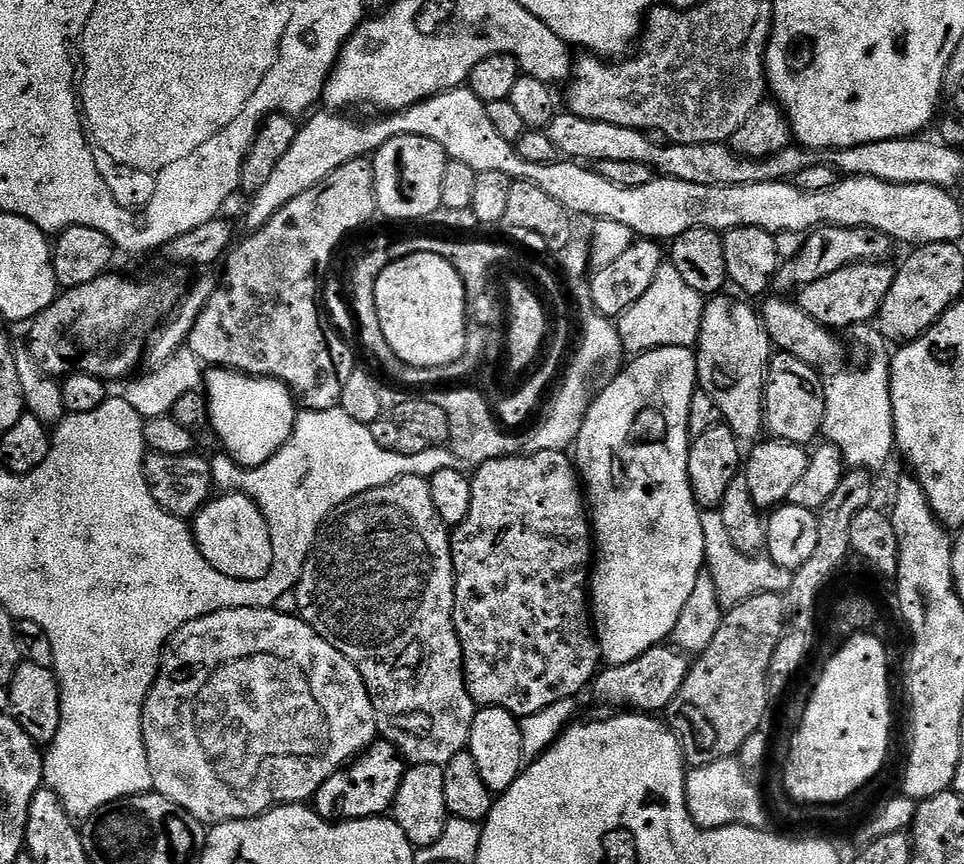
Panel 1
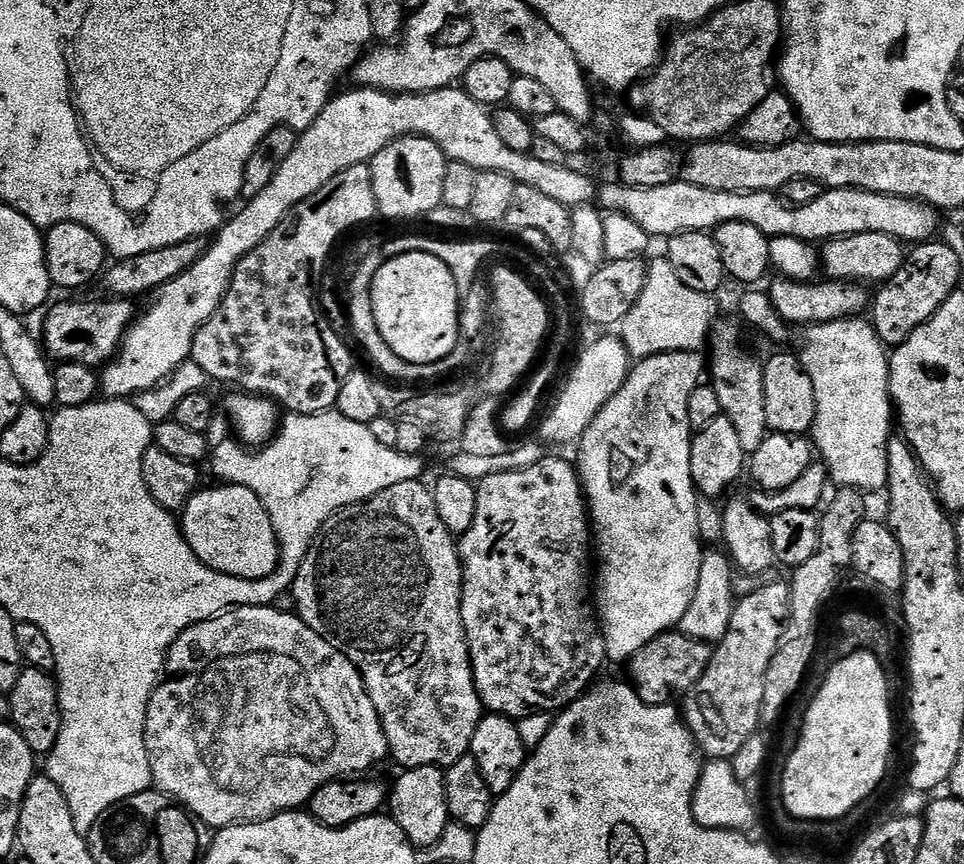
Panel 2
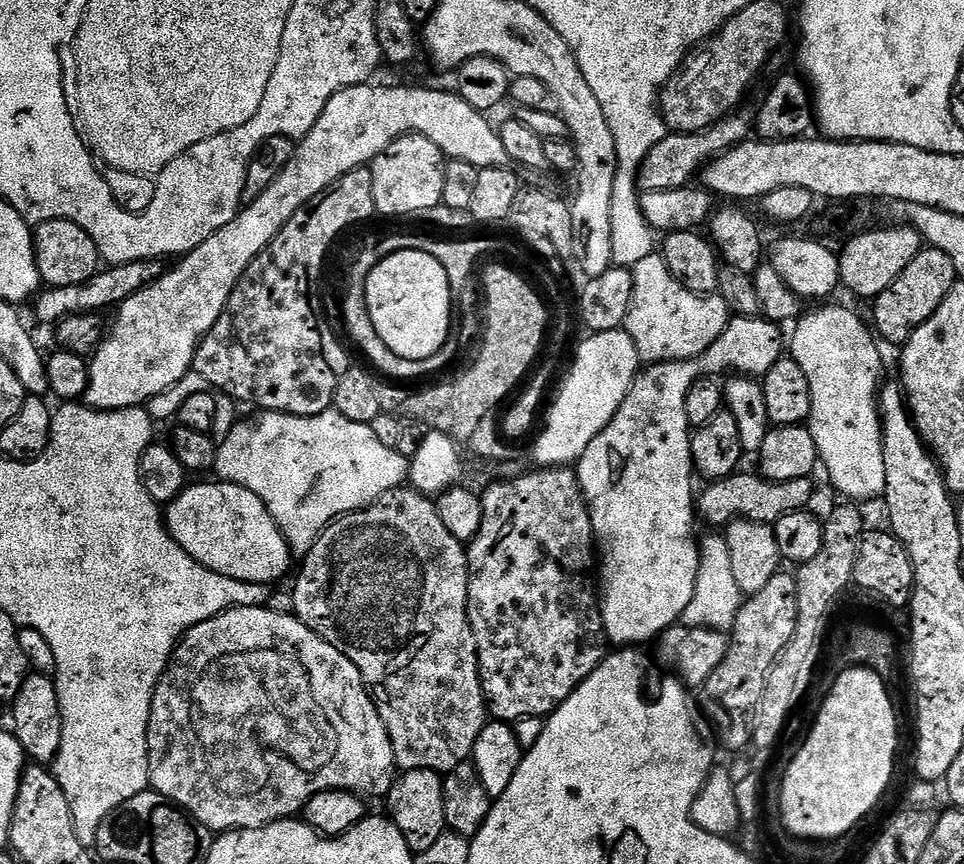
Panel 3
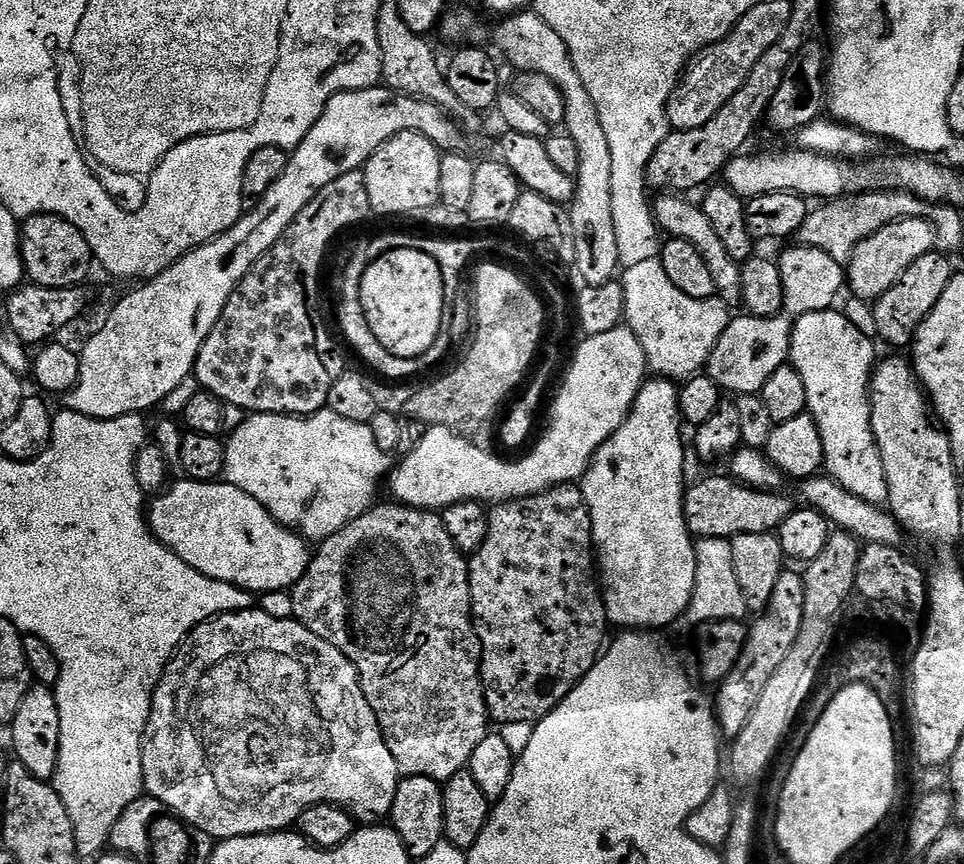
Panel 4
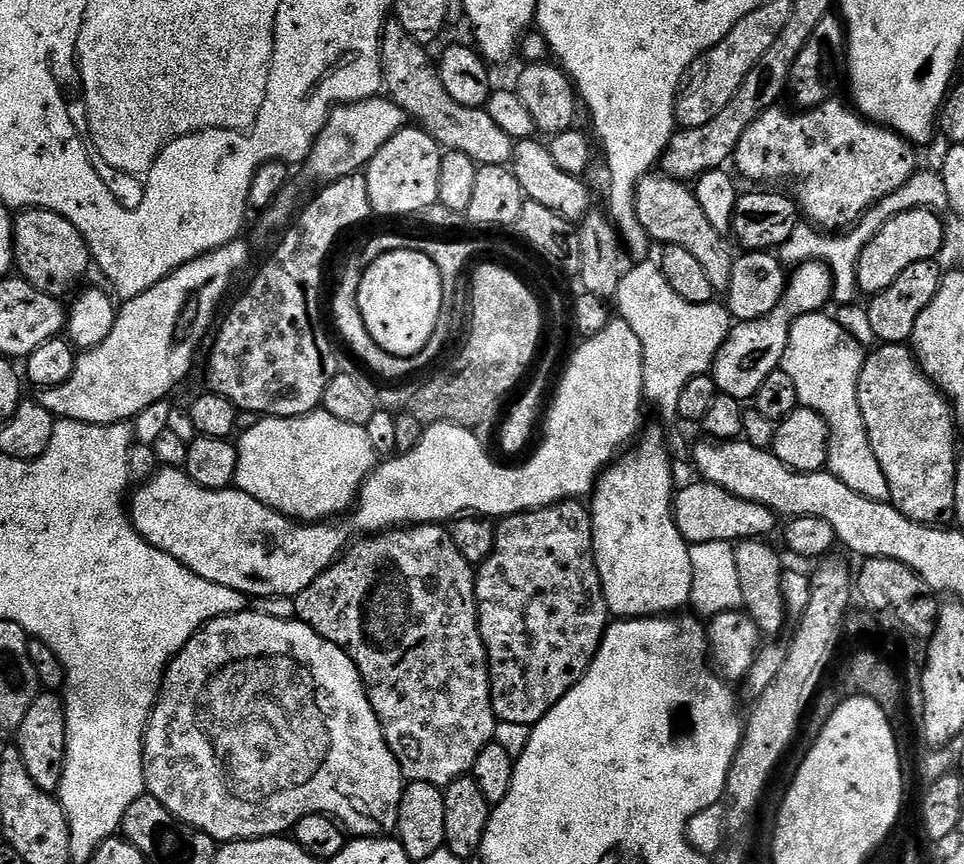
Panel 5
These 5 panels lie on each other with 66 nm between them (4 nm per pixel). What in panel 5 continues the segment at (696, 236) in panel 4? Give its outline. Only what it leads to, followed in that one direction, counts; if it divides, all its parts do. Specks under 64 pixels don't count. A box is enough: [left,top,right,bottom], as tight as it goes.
[635,172,734,293]

